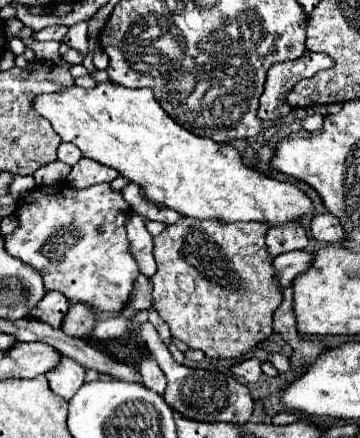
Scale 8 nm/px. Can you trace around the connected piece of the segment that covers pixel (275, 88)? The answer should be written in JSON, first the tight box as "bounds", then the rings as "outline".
{"bounds":[258,54,334,122],"outline":[[[308,54],[306,58],[300,58],[298,62],[278,62],[268,70],[264,94],[260,96],[258,106],[258,118],[262,122],[270,120],[282,120],[286,118],[292,108],[286,102],[292,88],[302,78],[312,78],[312,74],[318,74],[322,70],[328,70],[334,66],[334,60],[326,54]]]}

